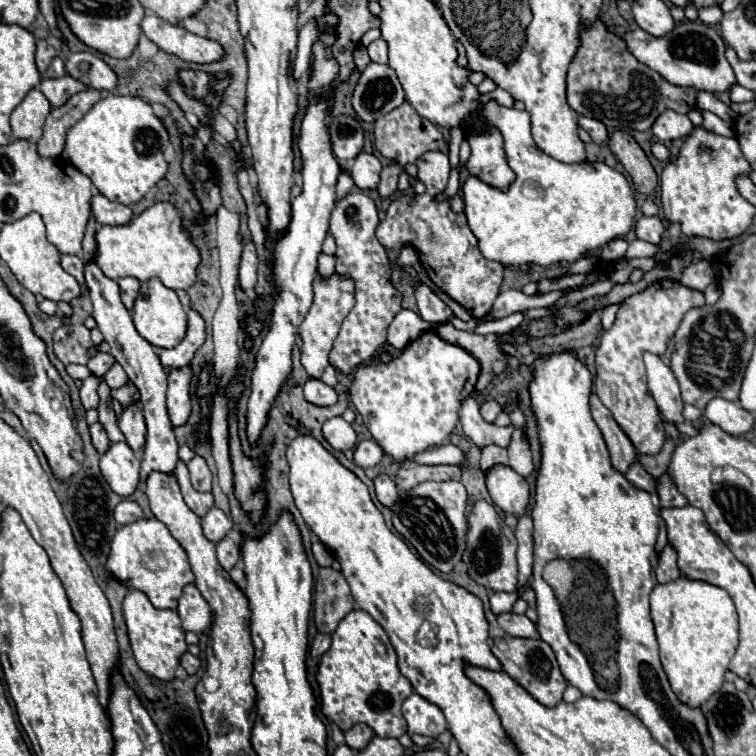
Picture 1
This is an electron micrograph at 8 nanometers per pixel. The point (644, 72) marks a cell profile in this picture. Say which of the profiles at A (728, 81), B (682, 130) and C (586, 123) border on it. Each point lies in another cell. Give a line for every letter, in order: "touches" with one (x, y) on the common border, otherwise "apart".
A: touches (654, 69)
B: touches (665, 111)
C: touches (596, 119)

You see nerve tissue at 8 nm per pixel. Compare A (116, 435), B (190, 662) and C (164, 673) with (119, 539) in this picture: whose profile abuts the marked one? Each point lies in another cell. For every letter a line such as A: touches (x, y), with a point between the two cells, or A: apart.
A: apart
B: apart
C: touches (150, 600)

